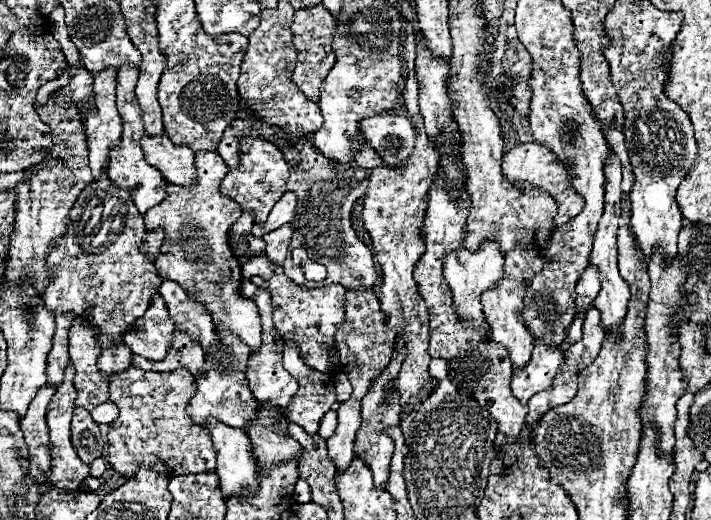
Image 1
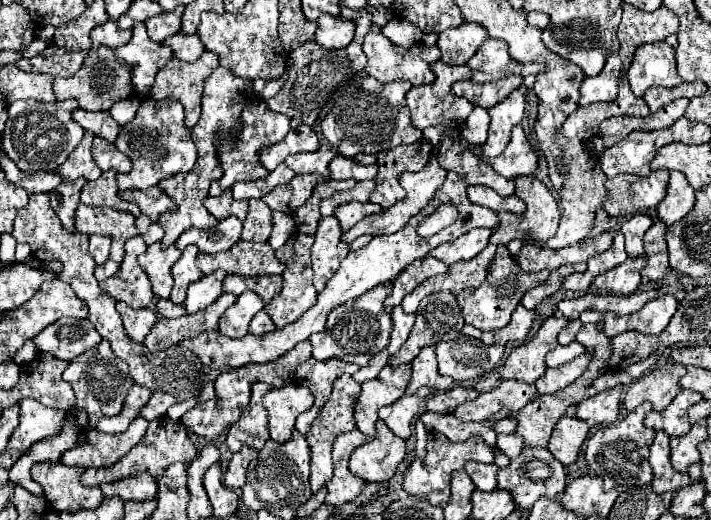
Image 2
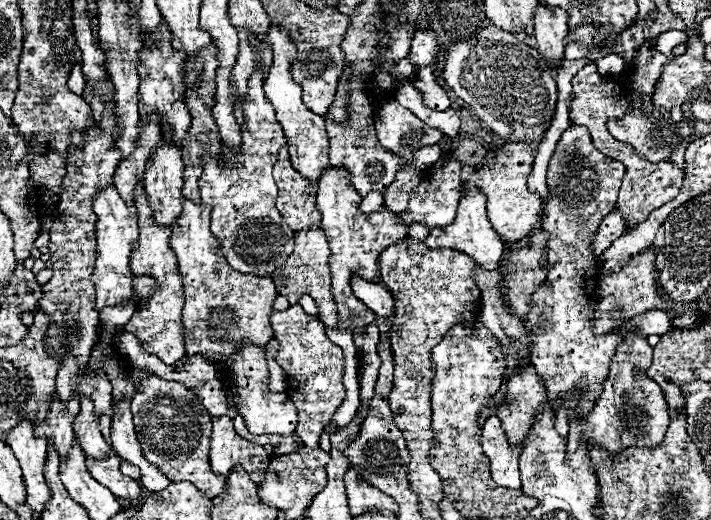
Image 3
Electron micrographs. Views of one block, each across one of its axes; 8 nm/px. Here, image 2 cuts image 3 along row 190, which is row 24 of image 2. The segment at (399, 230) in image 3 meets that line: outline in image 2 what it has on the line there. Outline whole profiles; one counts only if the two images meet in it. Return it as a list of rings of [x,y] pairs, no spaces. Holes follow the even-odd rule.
[[[324,14],[318,18],[318,30],[316,30],[316,42],[322,48],[346,48],[355,34],[355,24],[342,18],[334,18],[330,14]]]

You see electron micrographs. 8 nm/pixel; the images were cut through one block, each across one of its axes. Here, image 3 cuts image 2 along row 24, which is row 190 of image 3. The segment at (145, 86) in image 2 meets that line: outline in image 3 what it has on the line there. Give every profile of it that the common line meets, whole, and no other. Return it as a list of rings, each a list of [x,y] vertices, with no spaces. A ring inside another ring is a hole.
[[[140,180],[138,186],[134,188],[134,204],[138,210],[138,228],[140,228],[140,236],[138,242],[132,250],[130,256],[130,268],[134,276],[150,276],[154,278],[160,288],[150,296],[150,298],[142,298],[138,304],[134,316],[130,318],[130,322],[126,324],[126,332],[132,332],[140,344],[144,346],[146,352],[156,354],[164,364],[174,364],[176,360],[180,360],[182,356],[186,356],[184,352],[184,342],[182,342],[182,304],[184,304],[184,294],[182,294],[182,284],[180,284],[180,274],[176,268],[176,256],[170,248],[170,228],[168,226],[160,226],[154,222],[154,212],[148,204],[146,192],[144,192],[144,182]]]

